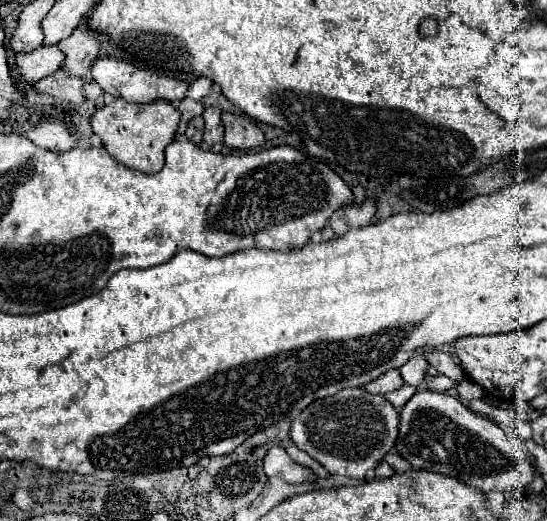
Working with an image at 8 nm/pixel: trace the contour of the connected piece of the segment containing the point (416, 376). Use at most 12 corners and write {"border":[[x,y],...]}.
{"border":[[412,355],[398,371],[404,383],[420,387],[426,359]]}

